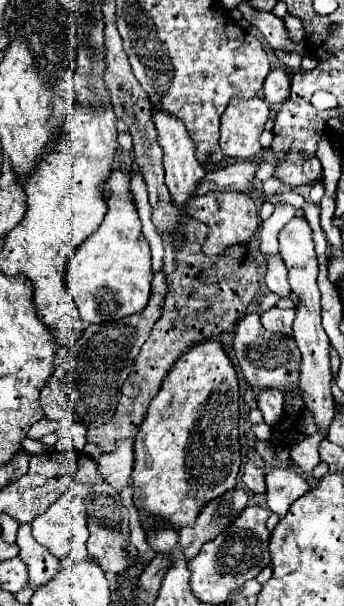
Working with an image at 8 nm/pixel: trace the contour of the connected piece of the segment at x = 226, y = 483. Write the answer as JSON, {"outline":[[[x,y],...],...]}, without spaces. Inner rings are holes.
{"outline":[[[202,340],[186,348],[186,352],[174,362],[174,368],[166,374],[160,392],[148,406],[146,418],[136,434],[134,442],[134,502],[148,514],[170,522],[174,528],[194,524],[202,506],[236,486],[240,470],[240,444],[238,444],[238,406],[240,388],[234,364],[220,340]]]}

